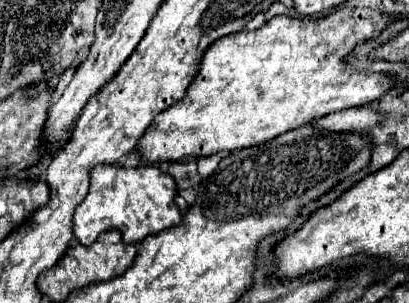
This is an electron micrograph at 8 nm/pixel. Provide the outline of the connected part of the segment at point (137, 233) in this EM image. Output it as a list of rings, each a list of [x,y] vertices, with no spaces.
[[[97,164],[91,170],[89,192],[75,210],[75,238],[83,246],[89,246],[101,232],[115,228],[123,234],[125,244],[133,244],[149,234],[177,226],[181,222],[181,212],[173,202],[175,194],[175,180],[169,174],[161,172],[157,166],[125,168],[119,164]]]

